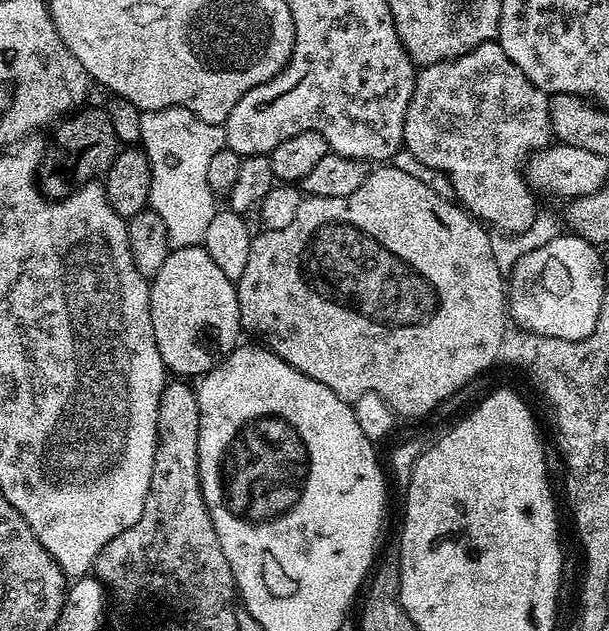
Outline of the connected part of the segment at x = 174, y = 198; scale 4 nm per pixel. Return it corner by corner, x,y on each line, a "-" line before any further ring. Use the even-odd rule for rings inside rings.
173,106
163,110
144,110
140,116
140,143
145,150
152,168
152,188
150,189
149,209
164,220
164,228
168,228
168,240
171,247
201,246
204,232
208,232
208,224
212,224
212,216
216,213
216,195
208,188
208,163
216,152
227,149
226,132
219,123
200,120
188,108

